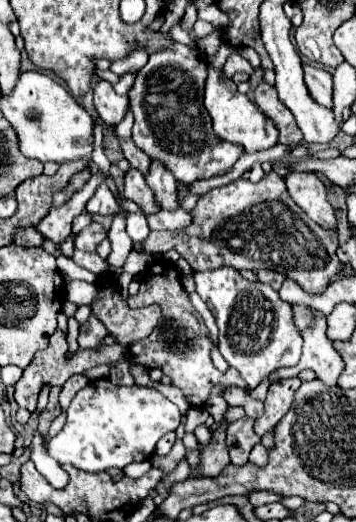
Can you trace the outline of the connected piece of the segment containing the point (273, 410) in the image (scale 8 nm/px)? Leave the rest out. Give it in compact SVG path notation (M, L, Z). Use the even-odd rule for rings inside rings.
M292 377L292 379L282 379L270 385L266 401L264 401L264 415L260 419L256 419L254 431L262 437L270 431L274 431L274 427L278 425L278 421L286 415L286 411L290 409L292 401L294 401L294 393L300 387L300 379Z

